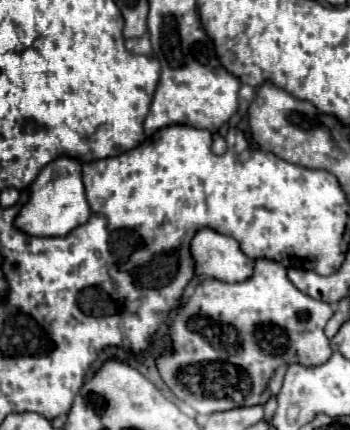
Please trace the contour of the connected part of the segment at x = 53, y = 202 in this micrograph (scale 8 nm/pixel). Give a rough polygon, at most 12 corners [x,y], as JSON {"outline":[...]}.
{"outline":[[48,163],[16,227],[62,237],[90,217],[80,163]]}

